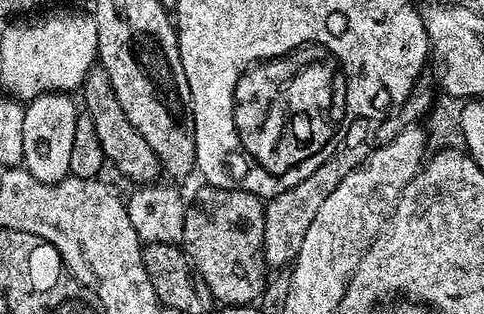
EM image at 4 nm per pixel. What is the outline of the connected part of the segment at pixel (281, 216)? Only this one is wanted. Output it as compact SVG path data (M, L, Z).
M336 150L330 158L323 160L323 164L319 164L319 168L315 168L315 172L311 172L311 176L307 176L307 180L299 180L295 188L287 188L287 192L279 192L264 203L263 256L266 267L288 267L296 260L299 248L307 236L307 228L311 228L311 220L315 220L323 200L327 200L327 196L331 196L331 192L339 188L343 176L358 165L359 154L357 158L355 151L347 150Z

